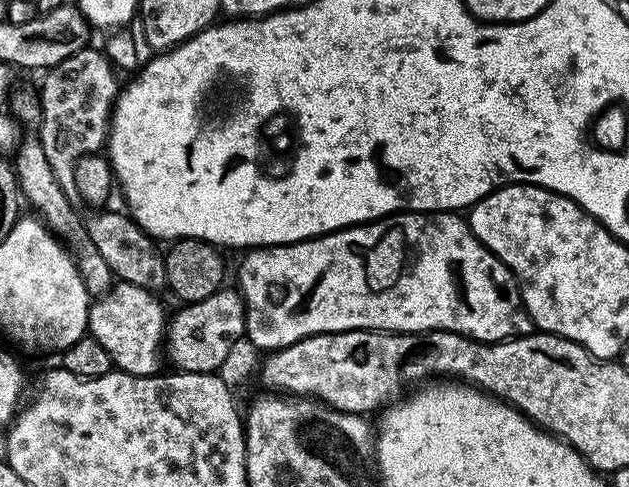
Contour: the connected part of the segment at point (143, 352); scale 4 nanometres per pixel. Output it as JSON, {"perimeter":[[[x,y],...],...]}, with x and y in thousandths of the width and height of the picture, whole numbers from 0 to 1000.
{"perimeter":[[[186,577],[172,602],[151,614],[140,630],[140,686],[156,698],[169,723],[175,723],[180,754],[196,768],[240,776],[256,766],[254,735],[258,743],[258,713],[264,702],[264,645],[261,653],[261,637],[248,612],[253,610],[243,598]]]}

